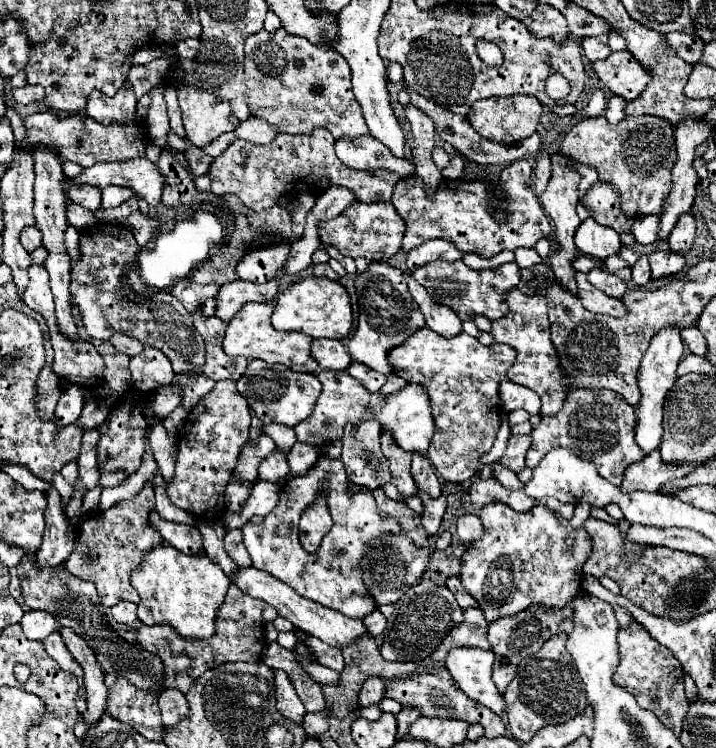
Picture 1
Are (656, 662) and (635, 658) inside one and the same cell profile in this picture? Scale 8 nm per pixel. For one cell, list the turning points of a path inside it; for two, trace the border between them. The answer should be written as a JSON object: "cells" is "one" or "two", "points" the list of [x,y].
{"cells":"one","points":[[646,662]]}

